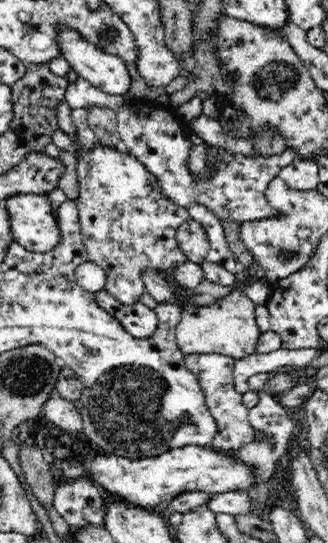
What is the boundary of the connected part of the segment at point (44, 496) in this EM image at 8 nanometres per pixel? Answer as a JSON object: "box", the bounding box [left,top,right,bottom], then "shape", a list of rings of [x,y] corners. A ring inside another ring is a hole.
{"box":[18,443,55,506],"shape":[[[24,443],[19,445],[21,450],[18,459],[32,494],[42,506],[52,505],[55,486],[54,479],[50,476],[50,464],[45,452]]]}

